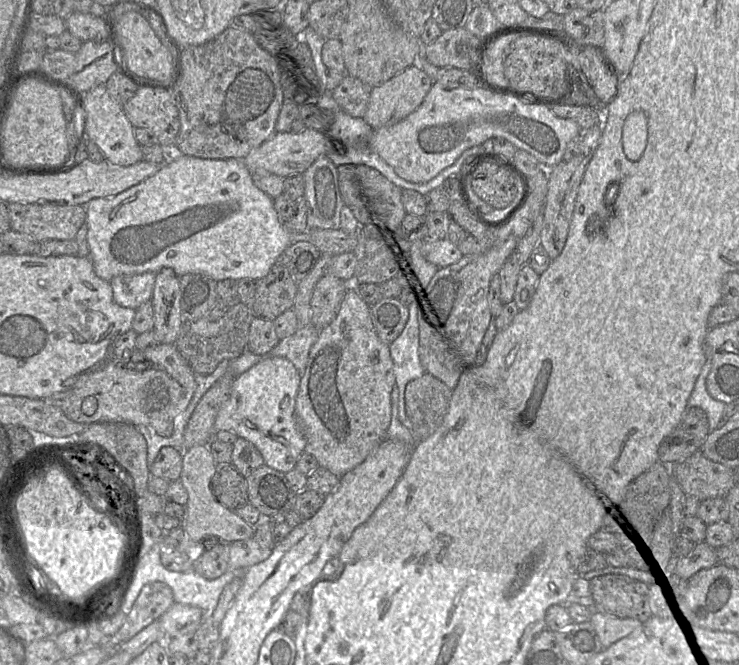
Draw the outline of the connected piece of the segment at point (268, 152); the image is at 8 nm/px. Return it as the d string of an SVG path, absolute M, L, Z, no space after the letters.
M305 129L294 134L276 132L260 146L252 150L243 162L250 170L265 170L282 178L303 174L318 158L328 154L328 136L323 129Z

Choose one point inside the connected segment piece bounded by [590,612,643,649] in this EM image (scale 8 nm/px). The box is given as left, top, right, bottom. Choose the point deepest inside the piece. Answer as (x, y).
(609, 629)

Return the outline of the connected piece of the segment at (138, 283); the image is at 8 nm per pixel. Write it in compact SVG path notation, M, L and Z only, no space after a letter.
M153 272L114 277L110 280L114 301L122 307L136 310L151 300L155 279L156 273Z

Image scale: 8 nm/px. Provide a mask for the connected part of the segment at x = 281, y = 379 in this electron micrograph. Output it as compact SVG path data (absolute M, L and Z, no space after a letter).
M264 356L233 380L228 399L214 421L214 432L229 431L251 442L261 453L264 465L284 474L295 469L304 453L306 439L295 419L296 396L301 375L286 358Z

